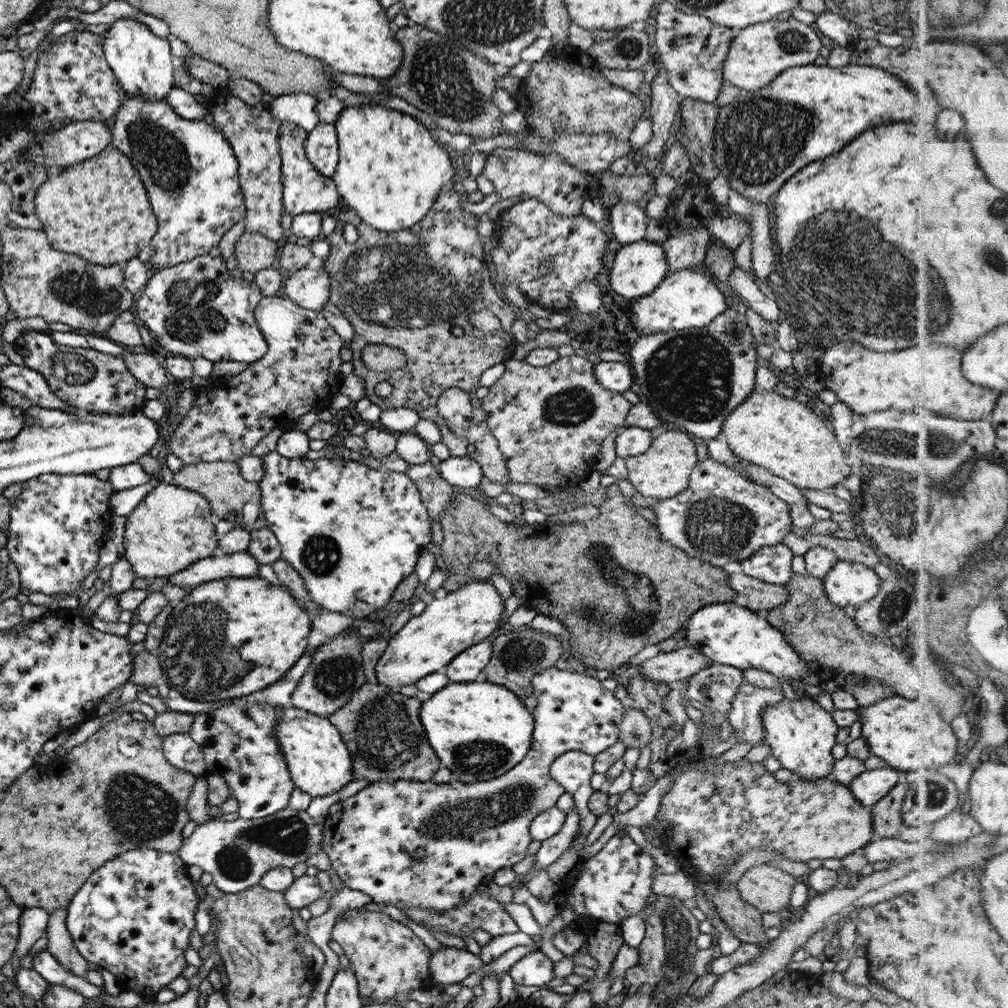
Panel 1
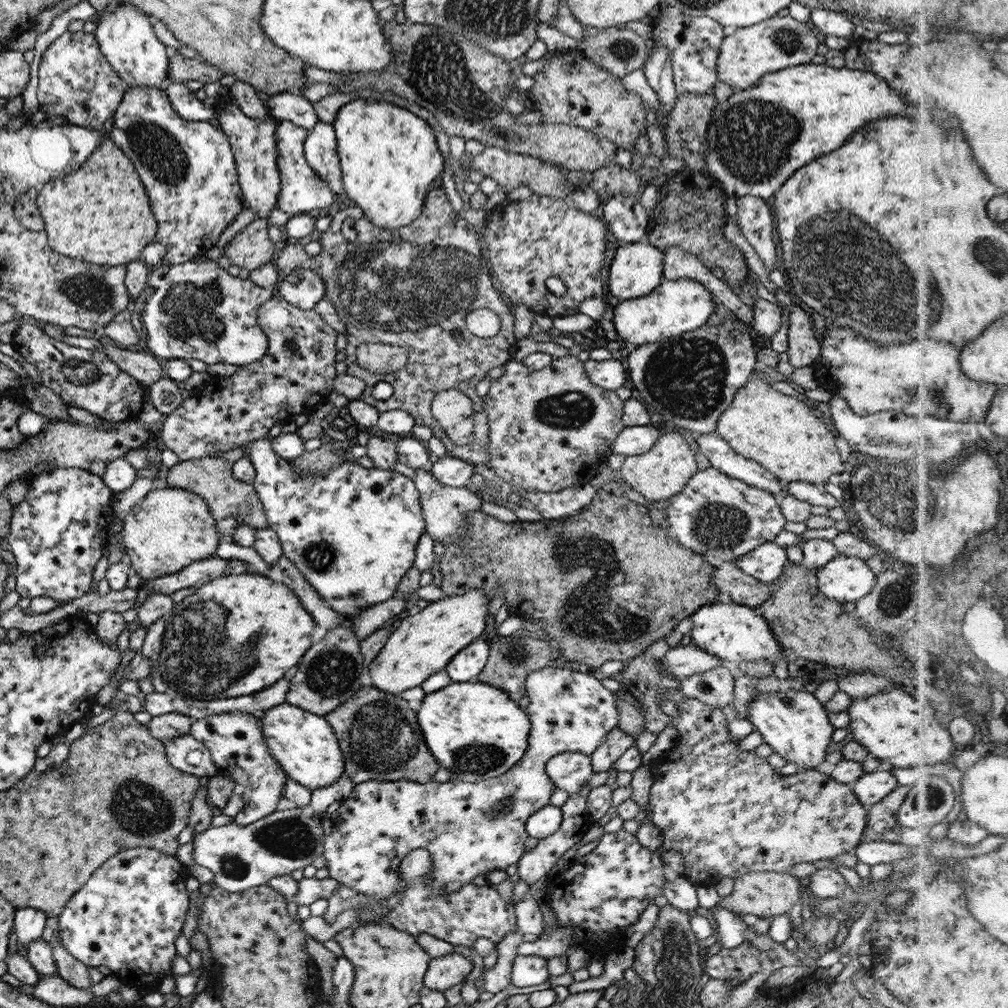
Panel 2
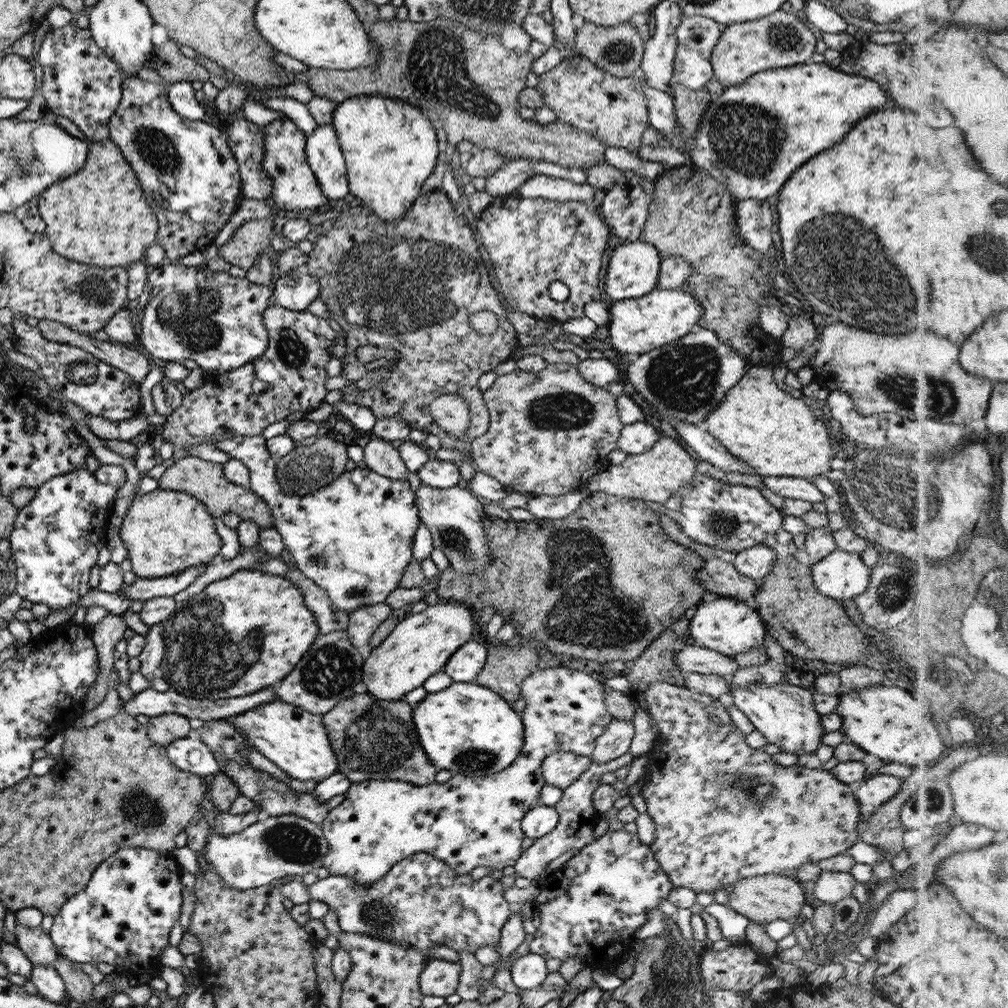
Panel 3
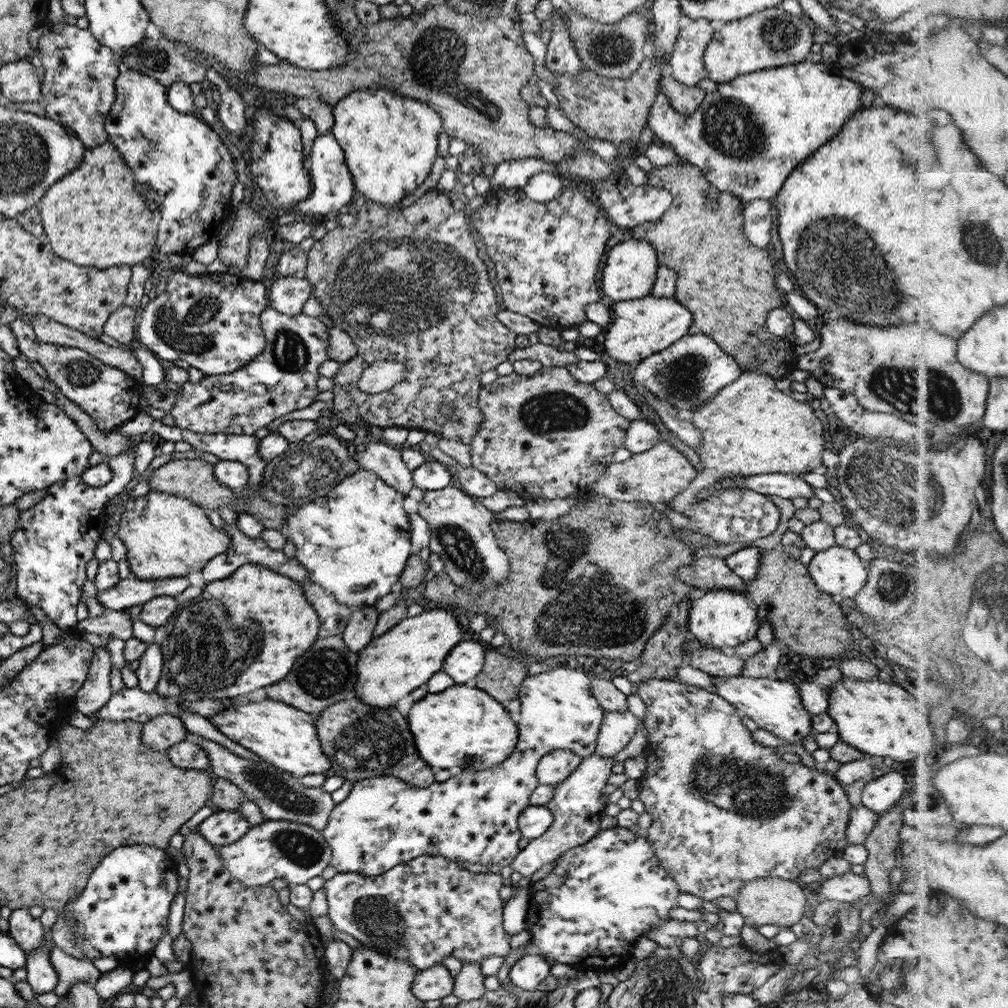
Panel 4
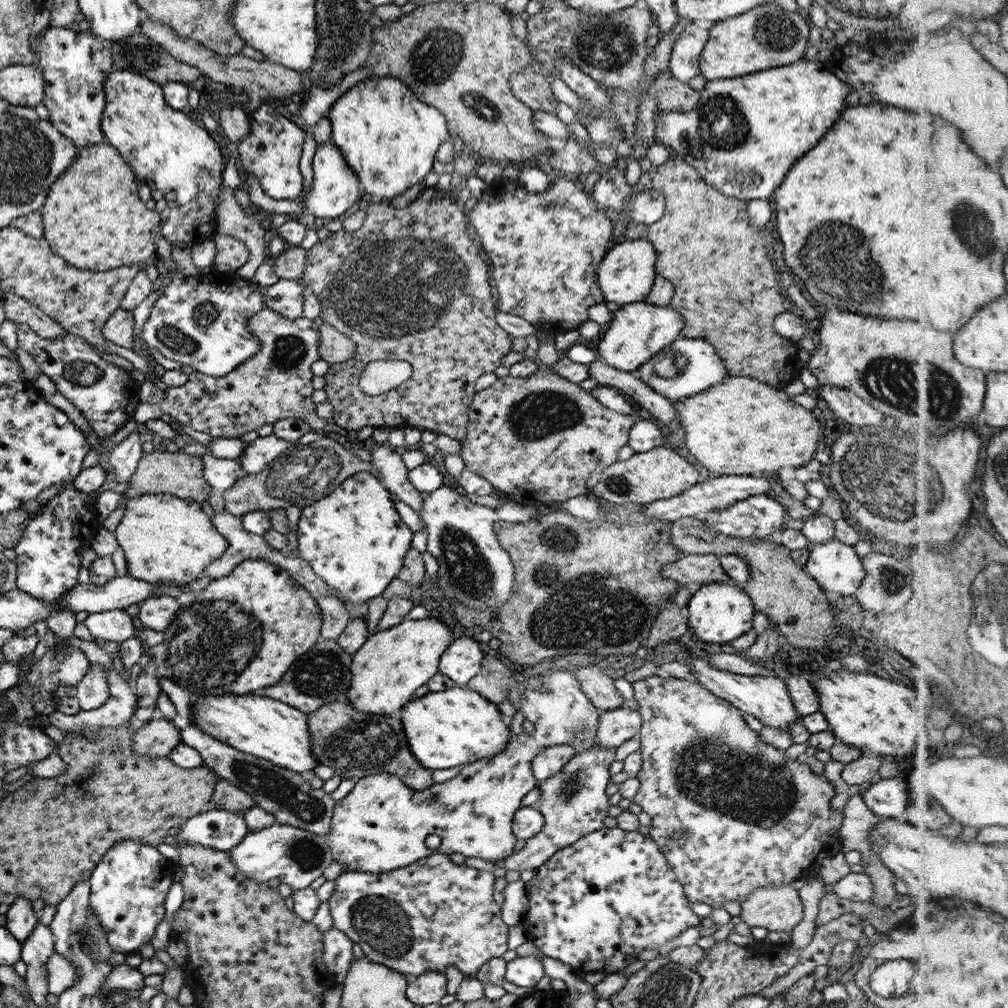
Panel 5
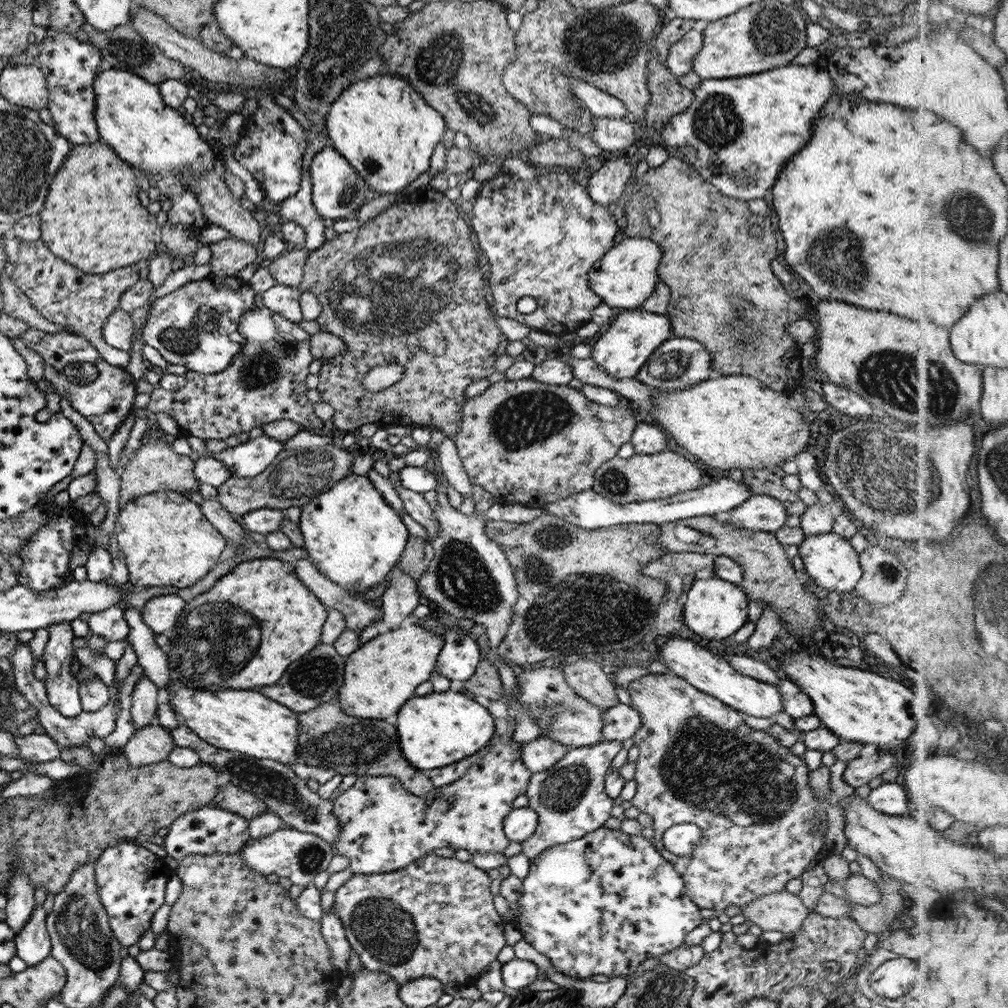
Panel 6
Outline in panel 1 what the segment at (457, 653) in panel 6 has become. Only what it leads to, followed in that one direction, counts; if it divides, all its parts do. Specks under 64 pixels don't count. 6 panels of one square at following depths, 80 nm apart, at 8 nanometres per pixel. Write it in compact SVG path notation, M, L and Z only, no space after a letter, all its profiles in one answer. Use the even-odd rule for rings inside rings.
M490 640L473 644L454 656L443 668L450 682L473 682L480 678L481 669L488 663L492 653Z

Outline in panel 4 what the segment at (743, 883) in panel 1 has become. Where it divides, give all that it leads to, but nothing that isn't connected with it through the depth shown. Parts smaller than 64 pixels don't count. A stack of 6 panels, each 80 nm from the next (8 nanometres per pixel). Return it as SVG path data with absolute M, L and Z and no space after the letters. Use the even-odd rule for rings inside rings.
M775 877L748 880L737 891L734 900L736 902L736 911L744 918L744 922L754 927L776 924L777 926L788 928L803 918L804 914L805 897L803 896L803 885L800 882L796 882L796 880L791 881Z

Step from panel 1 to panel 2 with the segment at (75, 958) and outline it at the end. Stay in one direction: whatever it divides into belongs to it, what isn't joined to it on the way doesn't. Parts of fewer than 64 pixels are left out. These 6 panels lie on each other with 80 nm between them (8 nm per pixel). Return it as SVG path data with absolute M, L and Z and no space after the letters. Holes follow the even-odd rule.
M49 919L53 928L53 936L48 942L50 944L54 965L57 968L59 977L71 987L79 990L86 990L91 987L91 980L88 978L87 967L82 962L75 960L61 945L56 937L56 921Z

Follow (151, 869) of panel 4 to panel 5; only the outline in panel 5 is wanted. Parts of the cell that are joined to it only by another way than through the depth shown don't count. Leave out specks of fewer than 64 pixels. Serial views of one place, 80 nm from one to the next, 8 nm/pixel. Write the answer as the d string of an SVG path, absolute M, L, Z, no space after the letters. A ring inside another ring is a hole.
M135 841L114 844L93 867L88 876L90 893L86 907L98 918L112 952L121 952L124 955L134 950L137 952L142 943L150 942L155 926L164 917L163 899L173 883L171 878L174 867L173 861L163 857L155 847Z

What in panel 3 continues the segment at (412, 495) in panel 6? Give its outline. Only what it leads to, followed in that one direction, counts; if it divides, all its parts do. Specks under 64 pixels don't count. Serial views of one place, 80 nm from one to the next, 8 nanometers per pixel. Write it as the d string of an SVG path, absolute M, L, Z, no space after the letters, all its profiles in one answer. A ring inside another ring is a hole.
M368 439L362 442L361 458L369 470L393 480L406 480L406 468L398 450L389 441Z

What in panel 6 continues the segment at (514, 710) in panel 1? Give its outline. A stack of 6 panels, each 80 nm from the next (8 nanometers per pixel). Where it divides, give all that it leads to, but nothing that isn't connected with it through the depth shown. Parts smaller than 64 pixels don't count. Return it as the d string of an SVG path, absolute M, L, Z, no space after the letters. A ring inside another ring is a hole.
M449 690L412 696L401 705L392 721L397 731L400 753L411 767L426 773L474 755L486 747L498 731L484 702Z

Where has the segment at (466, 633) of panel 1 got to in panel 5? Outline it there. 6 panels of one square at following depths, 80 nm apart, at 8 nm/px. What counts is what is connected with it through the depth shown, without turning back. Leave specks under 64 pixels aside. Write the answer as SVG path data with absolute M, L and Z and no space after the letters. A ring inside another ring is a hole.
M429 615L420 620L405 618L388 630L369 635L352 654L346 700L361 712L397 714L401 706L412 698L414 690L438 672L439 657L453 639L452 632L445 624Z

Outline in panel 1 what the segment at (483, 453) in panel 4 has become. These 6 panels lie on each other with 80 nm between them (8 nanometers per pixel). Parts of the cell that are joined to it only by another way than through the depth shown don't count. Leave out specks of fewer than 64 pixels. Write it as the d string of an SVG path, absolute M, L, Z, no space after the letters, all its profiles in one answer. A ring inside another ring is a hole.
M573 354L559 357L555 362L557 366L567 366L567 372L547 372L547 366L535 367L525 360L510 358L503 363L504 371L500 378L488 387L488 393L480 399L480 409L484 412L487 428L496 440L498 451L503 454L509 480L533 484L550 492L577 488L591 474L595 454L625 426L624 418L630 407L621 393L612 393L595 380L593 369L591 372L575 370L581 362L585 362L585 357Z

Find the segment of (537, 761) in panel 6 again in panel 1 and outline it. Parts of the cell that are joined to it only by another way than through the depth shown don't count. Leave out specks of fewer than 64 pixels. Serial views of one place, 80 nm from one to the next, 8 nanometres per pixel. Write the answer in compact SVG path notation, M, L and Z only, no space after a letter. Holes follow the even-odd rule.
M567 751L553 759L549 765L549 777L571 794L579 815L578 833L573 844L581 844L589 830L593 828L596 816L589 812L587 799L594 791L589 780L594 774L592 770L593 755L579 751Z

